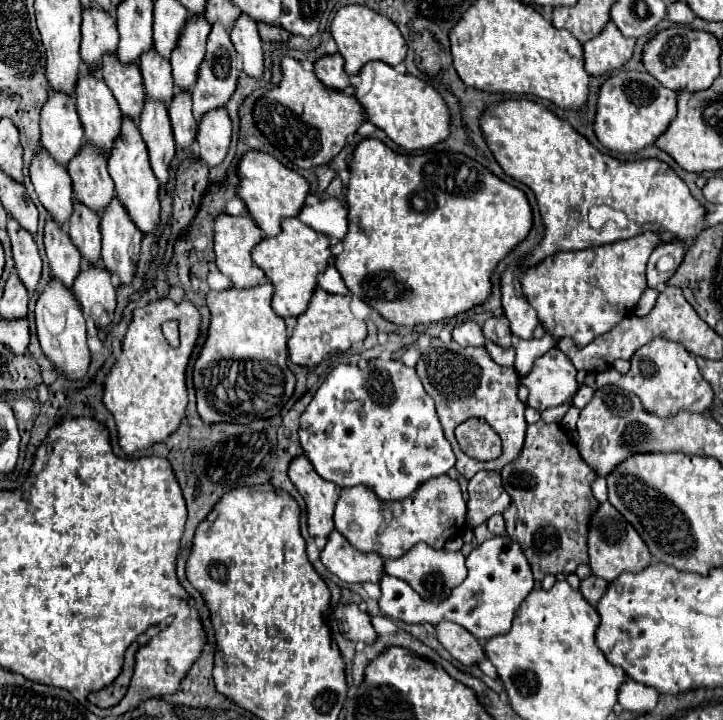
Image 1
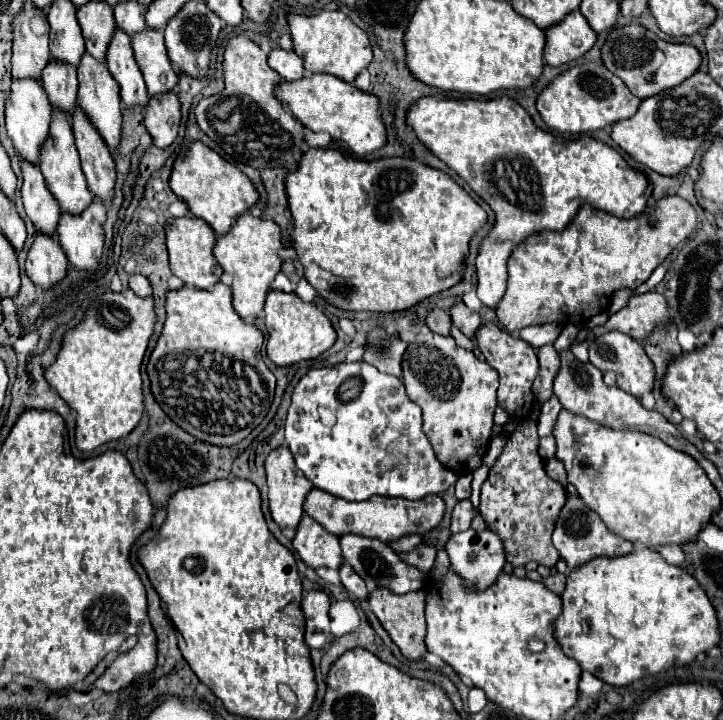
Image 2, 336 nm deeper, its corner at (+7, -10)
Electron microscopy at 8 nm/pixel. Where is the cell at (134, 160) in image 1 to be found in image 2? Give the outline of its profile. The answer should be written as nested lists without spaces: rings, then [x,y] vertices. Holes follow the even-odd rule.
[[[85,54],[85,60],[81,60],[81,68],[77,68],[77,78],[79,78],[79,106],[91,120],[91,124],[97,128],[105,144],[111,148],[111,152],[117,150],[121,142],[121,124],[123,124],[123,112],[121,112],[121,98],[119,98],[119,88],[117,80],[109,74],[107,66],[93,60],[93,56]]]

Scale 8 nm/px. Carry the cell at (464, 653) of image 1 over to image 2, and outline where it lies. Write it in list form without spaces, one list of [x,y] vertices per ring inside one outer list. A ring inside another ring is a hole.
[[[379,588],[377,592],[369,594],[369,604],[383,628],[389,632],[391,640],[401,648],[403,656],[407,660],[423,660],[427,646],[425,646],[425,632],[427,632],[427,622],[425,622],[425,588],[417,592],[409,592],[405,596],[393,596],[393,592],[385,592],[385,588]]]

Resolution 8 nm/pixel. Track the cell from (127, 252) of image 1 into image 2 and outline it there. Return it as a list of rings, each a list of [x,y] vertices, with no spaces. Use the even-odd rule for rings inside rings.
[[[77,110],[77,116],[73,116],[73,136],[77,142],[77,150],[81,156],[81,168],[87,178],[87,186],[91,194],[111,204],[115,196],[115,160],[111,156],[111,150],[105,146],[99,132],[93,128],[89,118],[83,114],[83,110]]]

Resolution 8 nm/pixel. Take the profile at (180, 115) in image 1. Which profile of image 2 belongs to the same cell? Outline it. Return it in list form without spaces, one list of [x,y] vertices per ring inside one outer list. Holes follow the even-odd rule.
[[[147,28],[147,32],[139,32],[135,38],[131,38],[131,46],[135,50],[135,60],[145,78],[149,96],[171,92],[179,82],[179,74],[169,62],[163,32],[151,32]]]

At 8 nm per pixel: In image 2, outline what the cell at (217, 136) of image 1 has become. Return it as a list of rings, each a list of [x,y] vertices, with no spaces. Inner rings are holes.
[[[161,94],[151,96],[149,106],[145,108],[145,126],[153,136],[153,142],[159,148],[169,148],[177,134],[181,122],[181,102],[177,94]]]

